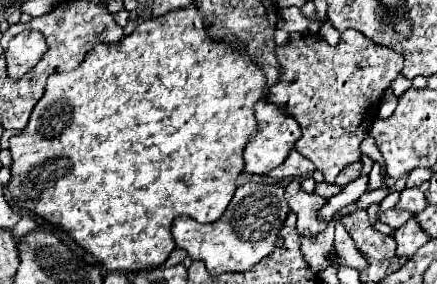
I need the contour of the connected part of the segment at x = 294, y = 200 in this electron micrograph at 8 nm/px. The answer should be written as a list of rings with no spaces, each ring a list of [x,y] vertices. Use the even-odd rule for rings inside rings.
[[[291,181],[285,187],[285,199],[289,203],[289,209],[297,215],[299,235],[317,237],[325,231],[327,223],[319,217],[319,211],[327,203],[327,199],[317,197],[315,193],[305,193],[299,181]]]

